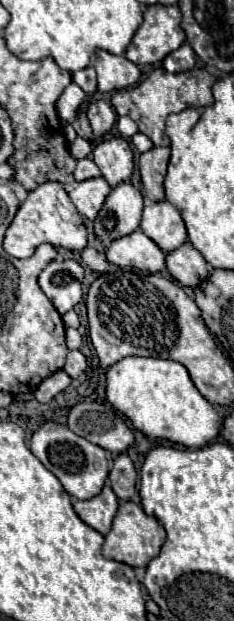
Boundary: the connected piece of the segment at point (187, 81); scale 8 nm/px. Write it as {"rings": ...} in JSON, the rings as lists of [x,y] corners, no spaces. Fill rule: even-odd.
{"rings":[[[155,68],[143,82],[139,82],[135,88],[123,88],[115,90],[111,96],[111,106],[119,116],[131,116],[139,132],[147,134],[155,146],[169,146],[169,136],[165,134],[165,120],[173,112],[181,112],[191,106],[211,106],[213,104],[213,94],[211,86],[217,80],[215,74],[207,72],[205,68],[193,68],[189,72],[181,74],[169,74],[163,68]]]}

